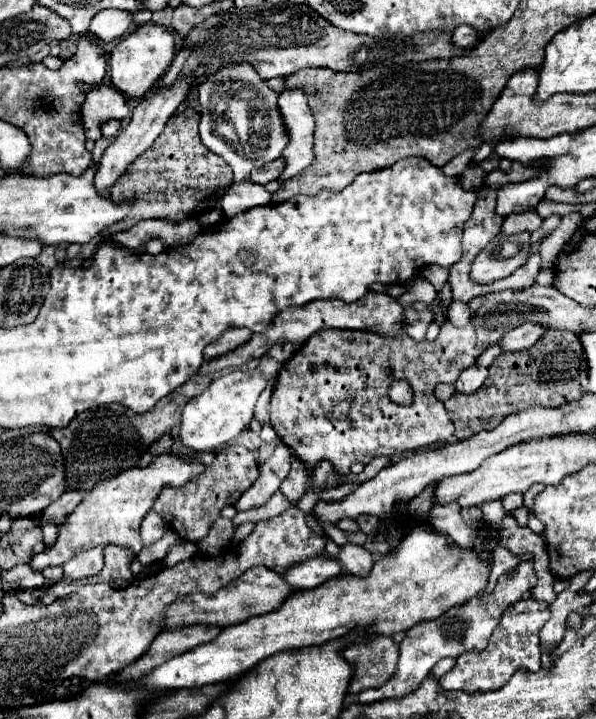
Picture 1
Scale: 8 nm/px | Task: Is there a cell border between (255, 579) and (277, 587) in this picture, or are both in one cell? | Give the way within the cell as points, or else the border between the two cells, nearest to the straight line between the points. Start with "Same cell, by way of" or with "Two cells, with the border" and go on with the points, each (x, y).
Same cell, by way of (277, 584)

